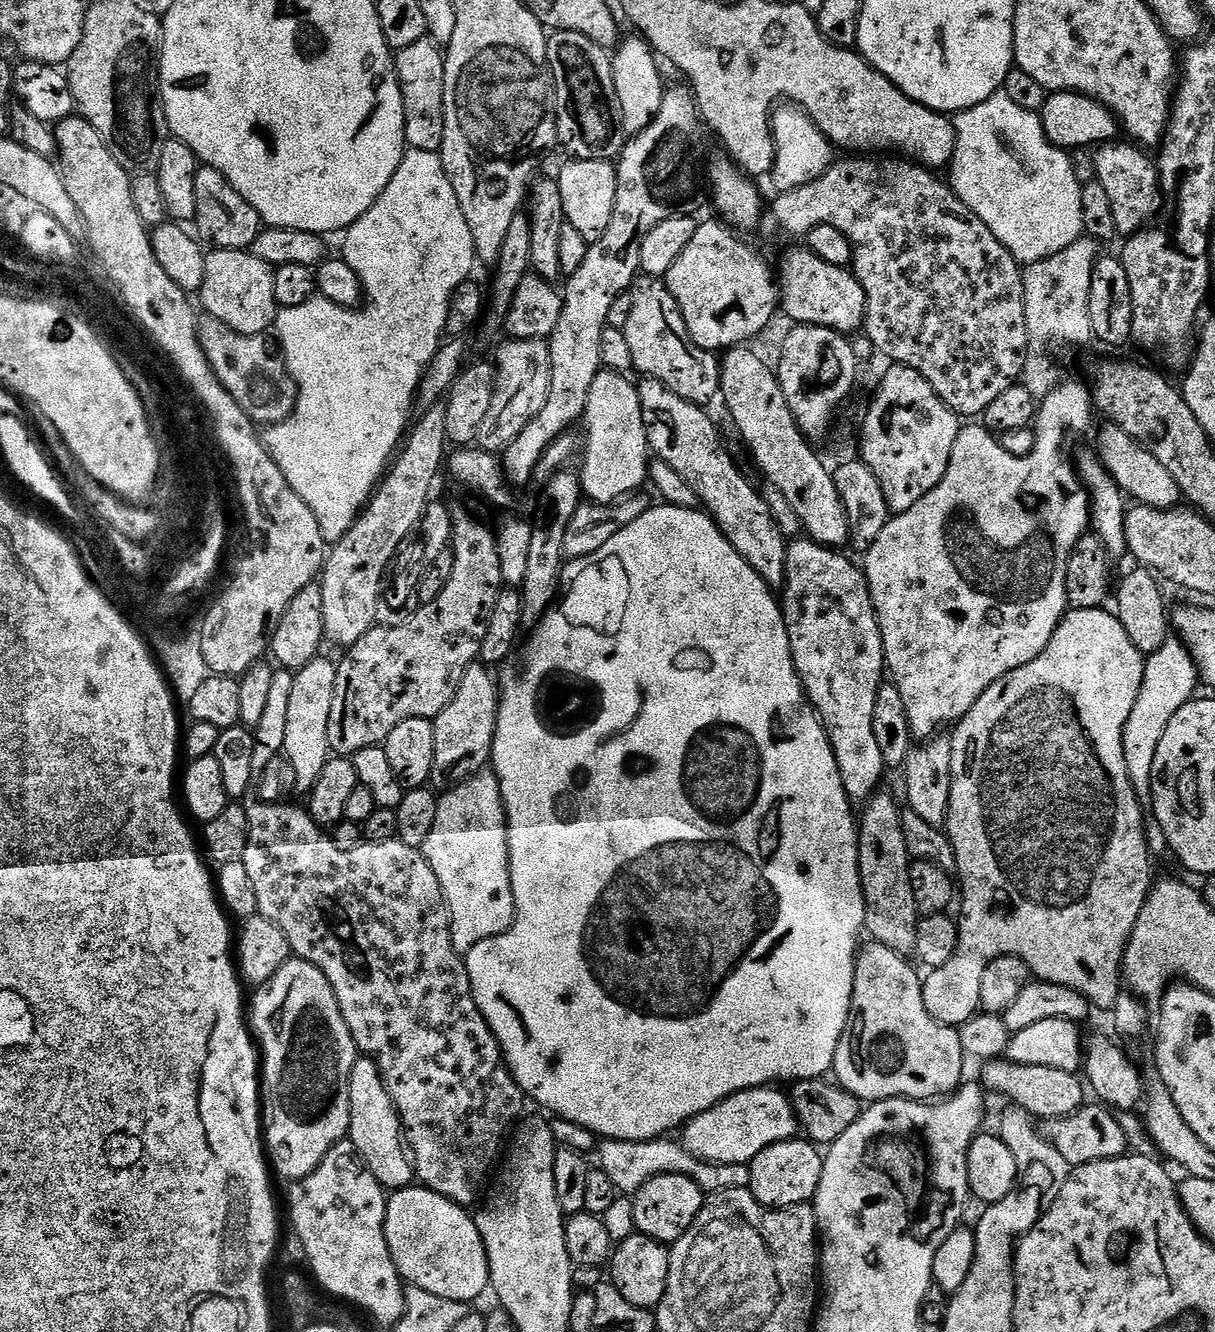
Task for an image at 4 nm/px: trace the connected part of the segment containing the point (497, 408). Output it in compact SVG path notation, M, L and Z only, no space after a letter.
M511 338L505 341L494 359L494 398L490 402L490 410L486 410L486 418L482 418L482 426L475 439L479 451L493 454L503 453L504 449L510 447L514 438L518 438L518 434L522 434L522 430L526 430L528 423L536 417L538 410L546 406L552 377L552 359L545 341Z

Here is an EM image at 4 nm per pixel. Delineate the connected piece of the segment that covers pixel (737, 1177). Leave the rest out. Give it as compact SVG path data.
M660 1138L642 1143L626 1143L624 1141L603 1141L596 1154L601 1162L600 1170L606 1173L613 1189L620 1194L634 1194L647 1181L663 1175L691 1176L706 1192L728 1190L730 1188L745 1189L750 1180L749 1163L719 1165L703 1160L689 1153L679 1142L670 1142Z

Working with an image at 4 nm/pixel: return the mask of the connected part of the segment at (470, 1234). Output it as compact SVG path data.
M409 1186L393 1191L388 1196L388 1209L384 1219L384 1237L388 1247L388 1259L405 1285L420 1288L421 1293L437 1300L454 1300L458 1304L468 1304L476 1300L490 1288L488 1279L488 1259L475 1219L467 1216L465 1209L442 1194L431 1192L423 1186Z

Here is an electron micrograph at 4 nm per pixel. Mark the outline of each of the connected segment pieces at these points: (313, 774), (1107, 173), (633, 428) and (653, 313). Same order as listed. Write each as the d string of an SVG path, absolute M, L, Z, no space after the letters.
M317 656L294 674L282 752L289 766L294 769L296 790L299 793L311 791L330 758L328 728L330 706L334 706L336 665L335 659L328 660L324 656Z
M1108 142L1097 147L1096 176L1100 179L1100 188L1108 195L1108 208L1112 211L1112 220L1124 238L1127 238L1148 226L1162 208L1162 193L1158 168L1143 156L1145 153L1131 143L1116 144Z
M601 370L590 386L590 398L582 417L584 424L584 469L578 479L593 505L611 506L641 491L649 479L650 449L642 422L640 393L627 375Z
M660 278L641 279L631 297L630 314L622 331L626 346L630 346L632 368L640 371L641 377L662 382L668 391L678 394L678 398L708 406L720 392L720 360L690 339L680 308L667 283Z

